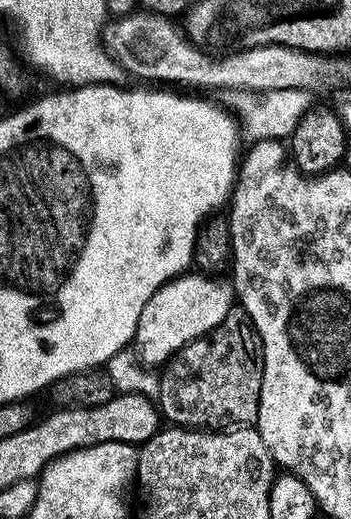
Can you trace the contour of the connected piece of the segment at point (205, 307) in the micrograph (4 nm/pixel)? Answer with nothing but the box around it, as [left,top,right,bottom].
[135,273,235,365]

